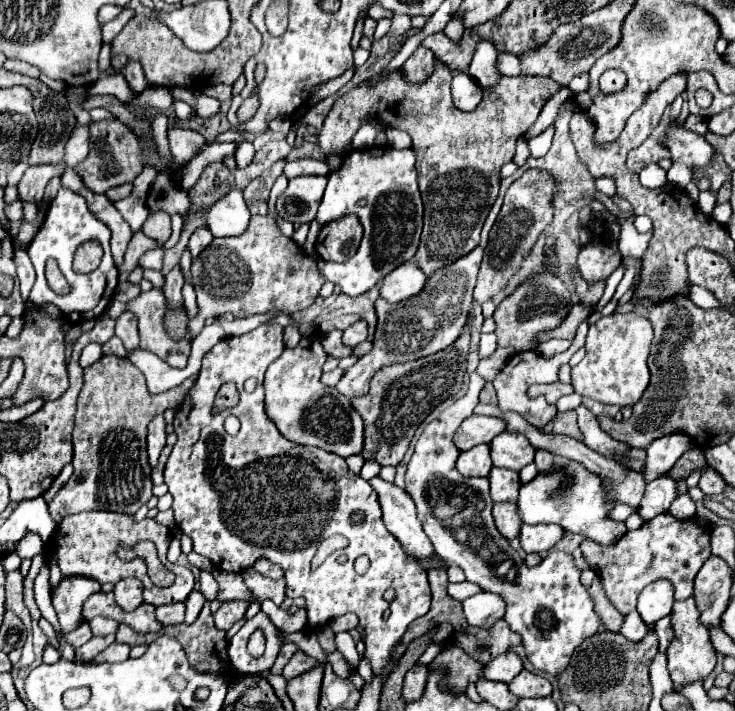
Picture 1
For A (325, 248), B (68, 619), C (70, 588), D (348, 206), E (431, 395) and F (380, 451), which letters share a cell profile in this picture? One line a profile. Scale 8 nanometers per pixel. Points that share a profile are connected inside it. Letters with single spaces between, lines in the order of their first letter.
A
B C
D
E F

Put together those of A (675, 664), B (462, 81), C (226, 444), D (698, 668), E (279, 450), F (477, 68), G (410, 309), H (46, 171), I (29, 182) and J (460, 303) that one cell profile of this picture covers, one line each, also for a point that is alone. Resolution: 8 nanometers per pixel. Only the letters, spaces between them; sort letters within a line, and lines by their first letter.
A D
B
C E
F
G J
H I

